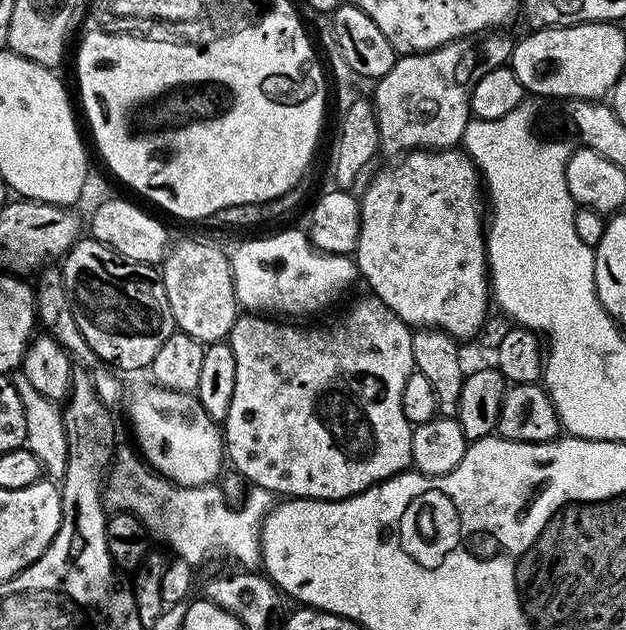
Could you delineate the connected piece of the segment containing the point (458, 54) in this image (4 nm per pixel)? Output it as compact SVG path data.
M489 30L481 36L452 40L429 52L401 55L393 69L374 84L381 149L396 158L413 150L457 147L472 116L468 104L470 85L482 74L490 74L490 70L498 70L511 61L514 40L504 34Z

